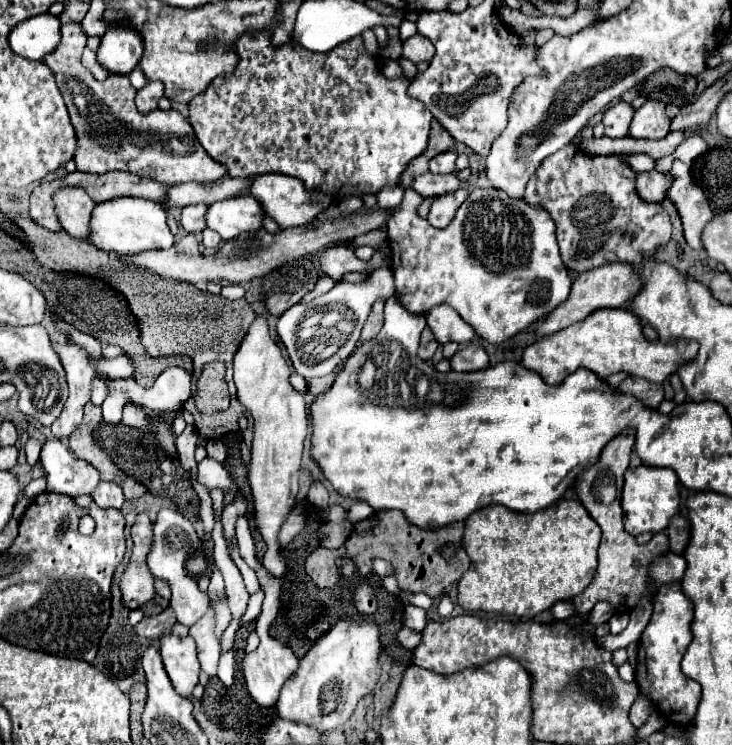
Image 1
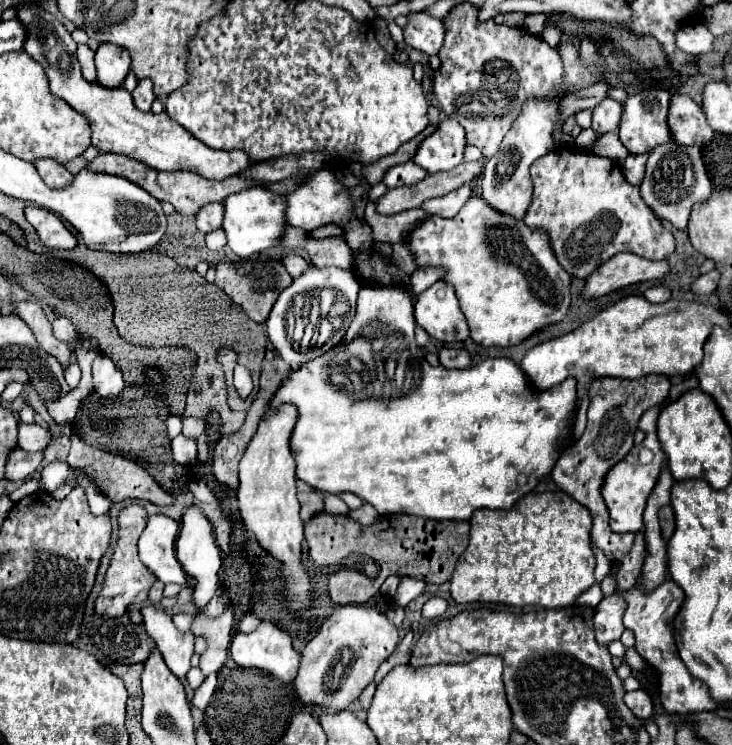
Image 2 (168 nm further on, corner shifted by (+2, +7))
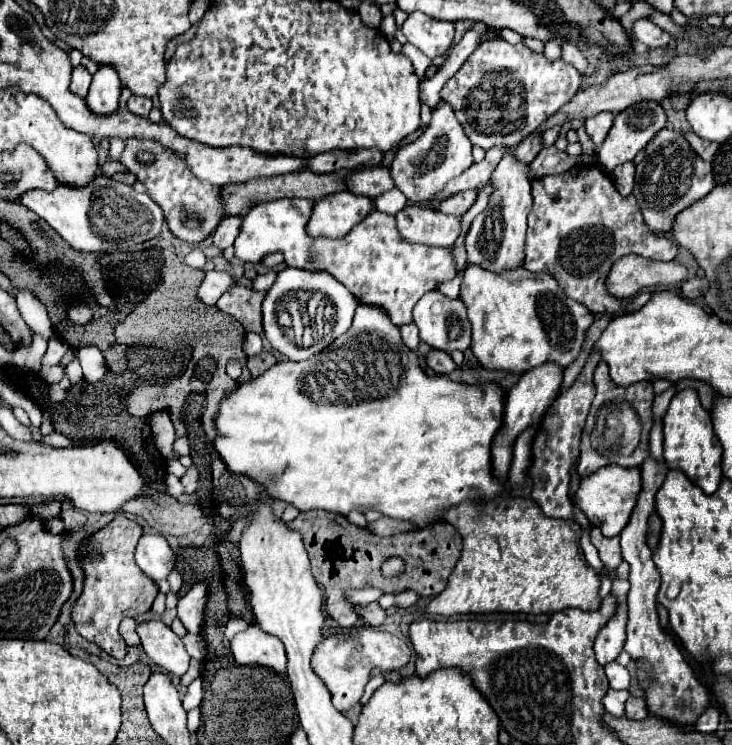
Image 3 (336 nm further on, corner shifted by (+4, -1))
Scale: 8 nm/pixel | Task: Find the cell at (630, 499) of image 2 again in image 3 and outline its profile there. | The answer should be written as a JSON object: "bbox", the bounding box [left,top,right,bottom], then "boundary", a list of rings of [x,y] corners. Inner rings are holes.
{"bbox":[574,465,642,537],"boundary":[[[610,465],[610,467],[602,467],[598,469],[598,473],[580,479],[580,487],[574,495],[578,507],[586,513],[586,517],[590,519],[592,525],[598,527],[600,523],[600,531],[604,537],[616,537],[620,535],[620,531],[628,525],[630,515],[634,511],[634,505],[638,501],[642,489],[642,481],[640,481],[640,469],[632,467],[620,467],[620,465]]]}

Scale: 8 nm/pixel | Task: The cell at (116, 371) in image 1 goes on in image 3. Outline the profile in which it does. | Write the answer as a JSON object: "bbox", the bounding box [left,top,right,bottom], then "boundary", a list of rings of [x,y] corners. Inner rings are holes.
{"bbox":[16,291,56,341],"boundary":[[[18,291],[16,303],[18,303],[18,309],[20,309],[24,321],[28,323],[28,327],[34,333],[42,335],[46,341],[50,341],[56,335],[54,325],[46,313],[46,307],[30,291]]]}

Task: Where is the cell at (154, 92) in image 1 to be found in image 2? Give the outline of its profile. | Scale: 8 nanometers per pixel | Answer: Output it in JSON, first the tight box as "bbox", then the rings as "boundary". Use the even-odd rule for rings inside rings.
{"bbox":[132,79,154,111],"boundary":[[[150,79],[138,81],[136,89],[132,91],[132,97],[134,97],[134,105],[136,105],[140,111],[150,111],[150,105],[152,105],[152,101],[154,101],[152,81],[150,81]]]}

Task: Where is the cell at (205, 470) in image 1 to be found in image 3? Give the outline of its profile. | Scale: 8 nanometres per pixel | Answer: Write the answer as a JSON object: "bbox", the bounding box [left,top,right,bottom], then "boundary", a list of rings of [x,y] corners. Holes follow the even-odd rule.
{"bbox":[230,625,286,673],"boundary":[[[256,625],[238,633],[230,643],[234,661],[238,665],[262,665],[276,673],[286,671],[286,649],[282,641]]]}

